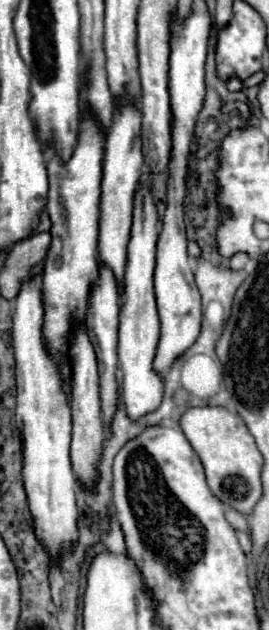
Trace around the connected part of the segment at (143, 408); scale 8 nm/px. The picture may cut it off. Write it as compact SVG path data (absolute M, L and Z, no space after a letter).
M140 187L134 195L134 223L128 243L128 263L124 275L124 295L120 311L120 337L118 337L118 363L122 369L122 403L126 415L138 421L146 413L156 411L162 401L164 383L152 369L158 337L160 319L154 299L154 257L158 241L158 213L148 187Z

